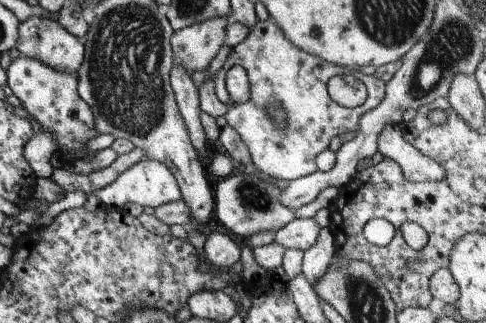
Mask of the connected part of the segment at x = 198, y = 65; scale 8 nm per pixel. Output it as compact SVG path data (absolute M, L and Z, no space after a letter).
M231 17L210 18L176 30L171 37L174 64L193 71L205 71L225 41Z

